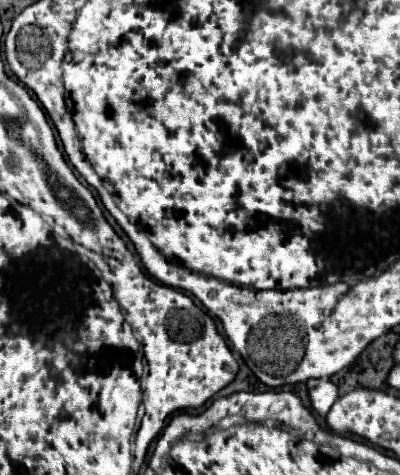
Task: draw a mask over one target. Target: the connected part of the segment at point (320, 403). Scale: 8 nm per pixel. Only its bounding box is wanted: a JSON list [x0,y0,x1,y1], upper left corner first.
[307,378,339,416]

